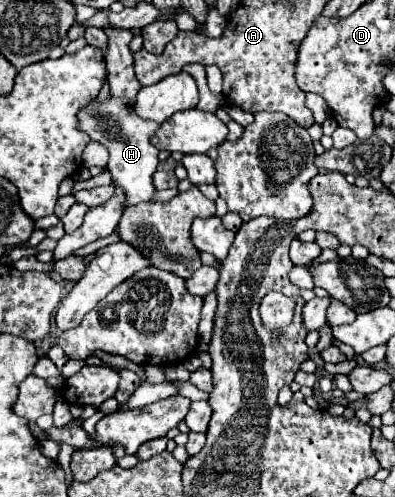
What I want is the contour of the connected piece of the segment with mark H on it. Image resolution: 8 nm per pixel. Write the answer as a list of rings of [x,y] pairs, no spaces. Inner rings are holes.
[[[95,96],[93,100],[89,100],[89,104],[85,108],[81,108],[79,128],[93,142],[99,142],[109,150],[109,166],[107,168],[113,174],[113,184],[119,184],[125,188],[127,206],[133,206],[133,204],[139,204],[141,200],[153,198],[153,194],[155,194],[153,172],[159,164],[159,160],[157,160],[159,150],[149,142],[149,138],[155,134],[159,124],[153,124],[151,120],[143,120],[141,116],[137,116],[131,102],[125,98],[109,96],[105,100],[99,100]]]

